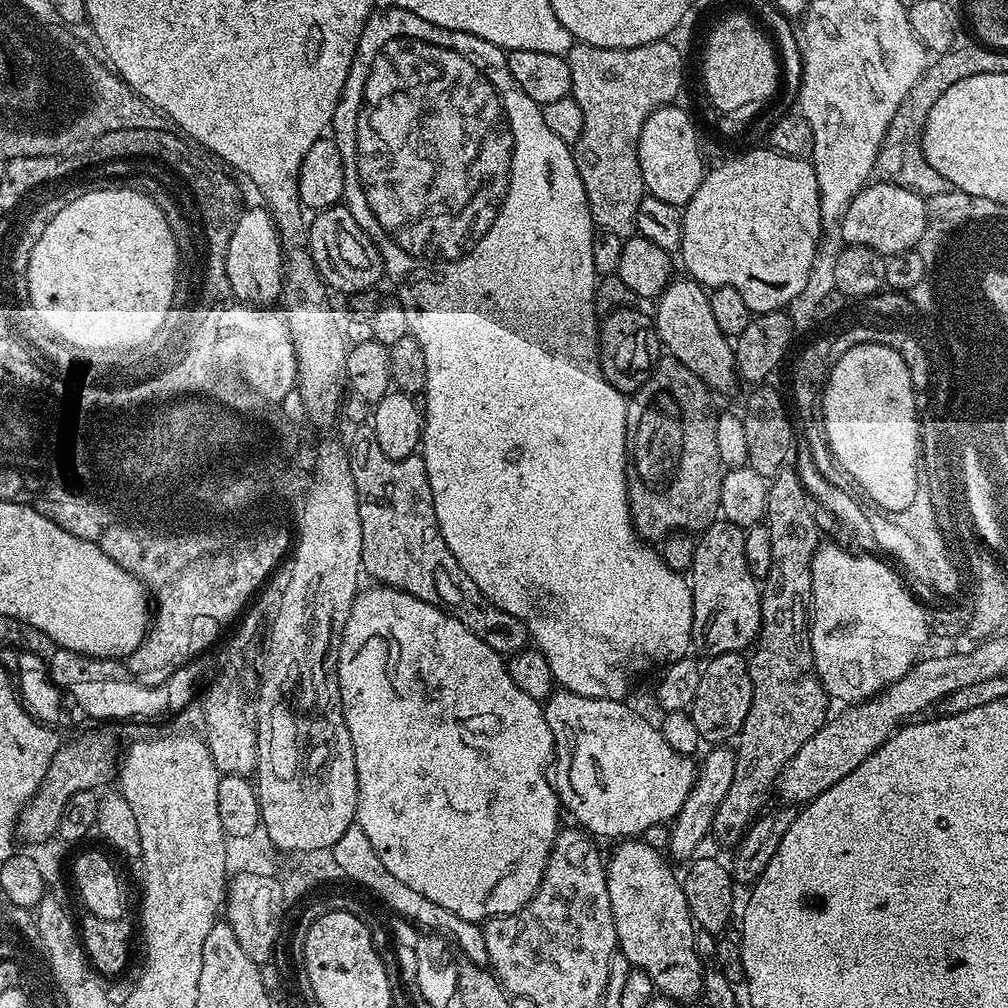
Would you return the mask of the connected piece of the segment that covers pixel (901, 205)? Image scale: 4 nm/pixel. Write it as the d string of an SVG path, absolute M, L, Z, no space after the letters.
M900 182L869 183L849 203L838 223L845 245L866 247L887 258L900 252L912 252L925 238L928 229L928 201Z

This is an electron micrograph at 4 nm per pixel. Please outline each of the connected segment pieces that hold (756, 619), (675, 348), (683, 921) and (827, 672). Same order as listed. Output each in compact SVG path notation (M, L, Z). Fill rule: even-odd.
M720 518L699 533L696 541L690 569L694 588L692 643L697 649L700 647L708 658L731 652L743 653L757 643L760 635L762 588L757 577L750 574L750 566L746 566L744 533L745 529Z
M691 278L683 279L673 279L655 301L654 323L663 351L682 361L709 389L728 388L738 380L733 341L718 330L718 322L714 322L714 314L710 314L705 285Z
M624 838L606 860L606 886L610 890L610 910L614 914L614 930L619 955L627 958L632 968L640 968L650 974L652 987L661 997L677 1002L692 1000L704 991L705 965L700 964L696 953L697 925L688 909L686 894L681 877L672 873L670 865L664 861L665 853L659 848L652 848L642 838Z
M821 543L816 549L811 560L811 592L810 597L810 625L809 636L811 638L812 657L815 660L816 673L818 673L820 682L823 685L825 692L833 699L840 699L844 704L859 703L861 700L867 700L869 697L876 695L882 689L887 688L898 678L906 674L909 669L921 657L922 648L926 642L929 643L929 626L927 626L923 613L915 605L915 601L910 599L910 590L905 586L901 575L897 574L887 566L886 563L874 558L876 556L870 554L854 554L844 550L836 544Z

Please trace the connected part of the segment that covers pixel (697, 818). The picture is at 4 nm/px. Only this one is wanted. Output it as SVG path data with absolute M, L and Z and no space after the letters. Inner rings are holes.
M712 746L707 750L708 753L706 753L707 751L703 753L704 761L702 759L699 761L694 786L690 790L686 802L682 802L682 810L670 824L667 851L673 852L680 860L686 859L685 861L687 861L697 855L696 847L703 842L707 832L713 831L716 815L722 806L722 798L726 798L726 793L730 791L730 786L734 782L735 751L728 746Z

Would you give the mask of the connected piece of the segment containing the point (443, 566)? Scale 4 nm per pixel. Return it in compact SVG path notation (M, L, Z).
M368 454L360 456L356 468L352 471L354 486L358 494L358 514L362 522L362 568L365 573L373 576L373 581L390 588L401 588L414 598L432 604L444 612L449 612L466 630L478 634L486 646L501 654L521 652L529 643L530 637L527 626L514 614L506 614L494 602L487 600L470 582L466 570L458 566L458 558L450 554L450 546L446 546L446 538L442 538L440 527L436 524L434 514L434 498L430 490L430 482L426 478L424 457L413 454L395 460L386 458L386 454Z

